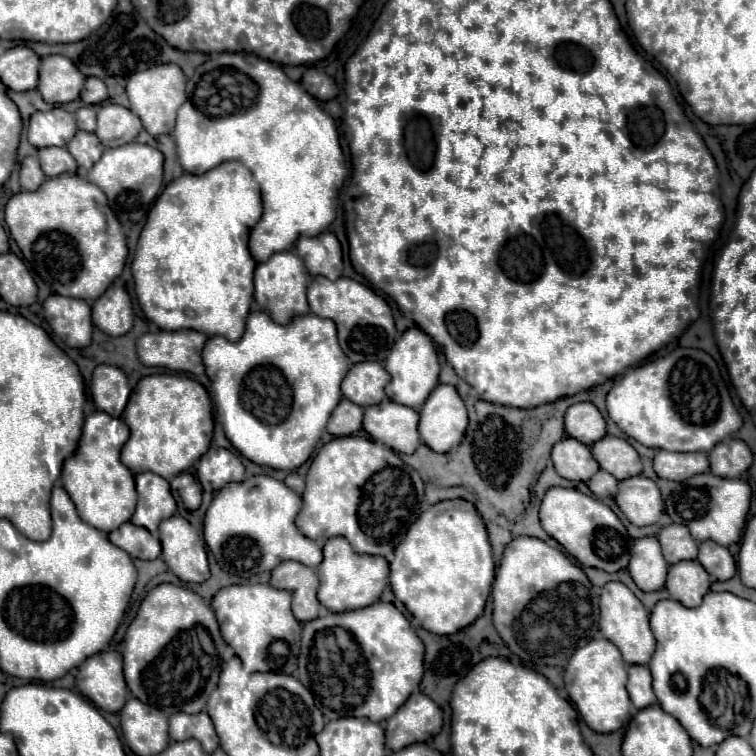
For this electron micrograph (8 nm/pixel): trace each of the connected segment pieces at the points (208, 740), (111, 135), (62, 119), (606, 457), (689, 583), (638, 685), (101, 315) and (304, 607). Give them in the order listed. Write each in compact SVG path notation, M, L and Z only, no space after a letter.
M178 712L178 716L170 718L170 738L172 740L198 740L206 754L212 754L218 748L218 736L214 732L214 724L206 712L186 714Z
M104 104L98 112L98 128L94 134L106 148L114 148L132 142L140 130L142 122L132 110L118 104Z
M52 108L48 112L34 112L28 124L28 142L36 148L66 146L76 132L74 118L62 110Z
M604 436L602 440L590 446L594 460L600 468L610 472L616 480L626 480L642 472L642 462L638 452L624 440L616 436Z
M696 560L670 566L666 578L666 590L674 600L682 602L684 606L690 608L698 606L708 588L710 588L710 576Z
M632 664L628 666L628 696L636 708L646 708L656 702L656 696L652 692L652 676L648 666Z
M112 284L92 304L94 324L108 336L122 336L132 328L132 302L122 286Z
M286 560L272 570L270 584L278 590L286 590L292 594L292 612L300 622L314 620L318 616L318 578L312 568Z

